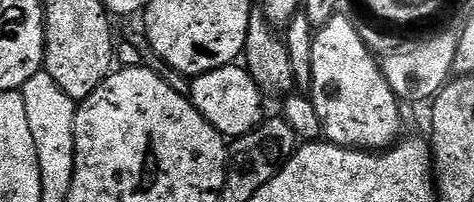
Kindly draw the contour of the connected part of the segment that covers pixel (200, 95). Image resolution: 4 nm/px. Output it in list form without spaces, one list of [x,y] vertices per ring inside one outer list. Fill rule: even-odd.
[[[239,63],[227,64],[201,76],[191,77],[190,99],[197,110],[225,138],[235,138],[254,130],[265,119],[265,93],[254,82],[252,73]]]

